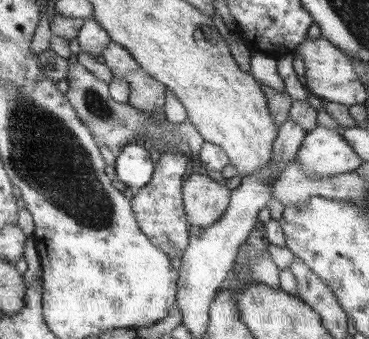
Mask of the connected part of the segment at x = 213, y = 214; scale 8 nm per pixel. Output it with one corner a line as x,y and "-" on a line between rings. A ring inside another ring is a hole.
191,174
182,183
182,200
188,223
209,228
222,218
230,206
232,191
223,180
212,174

